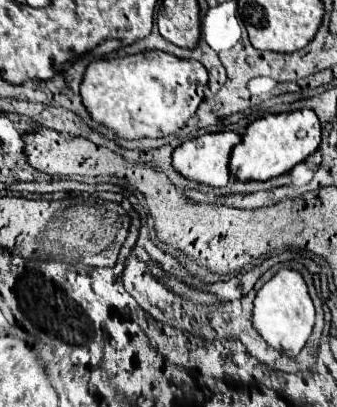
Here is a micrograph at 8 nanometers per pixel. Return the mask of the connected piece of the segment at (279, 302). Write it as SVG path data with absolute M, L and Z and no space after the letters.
M282 268L276 272L274 278L270 278L260 292L254 298L254 312L252 312L252 324L260 332L260 336L276 350L298 356L304 348L306 340L312 334L314 328L314 304L308 296L308 288L300 272Z

